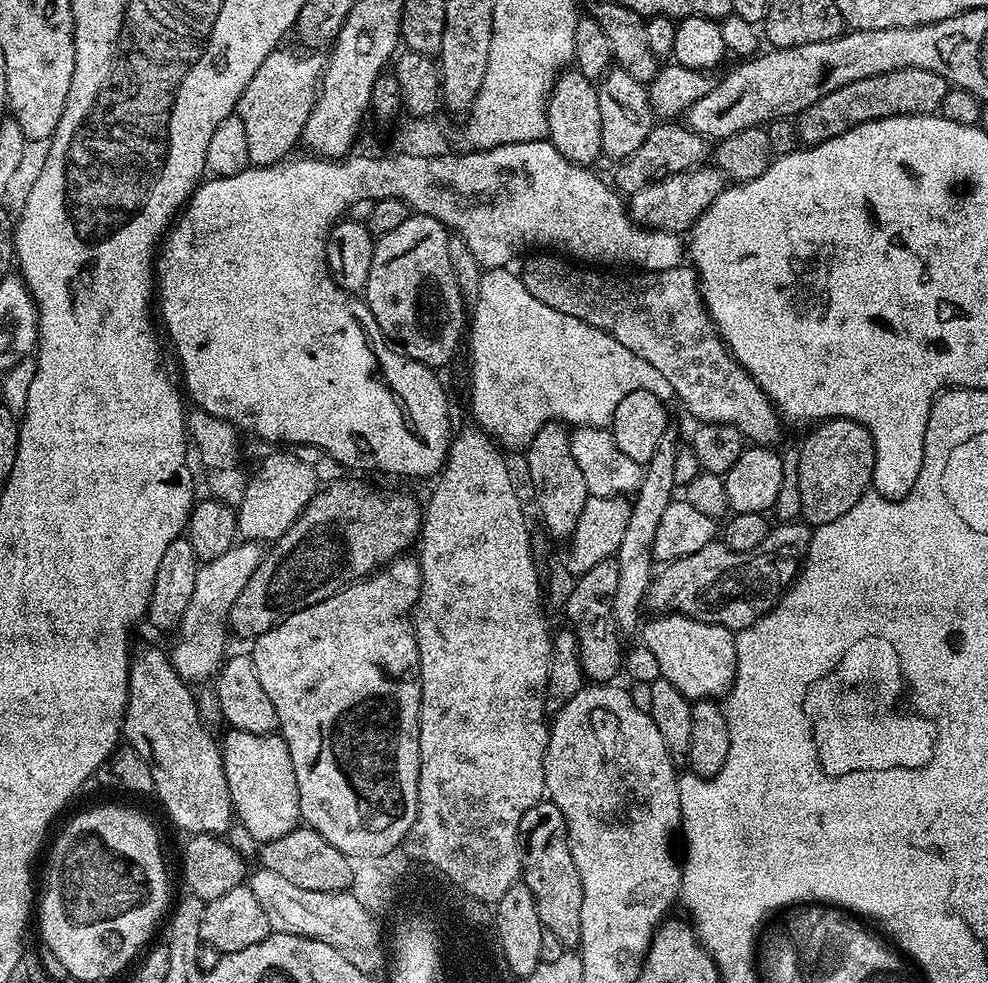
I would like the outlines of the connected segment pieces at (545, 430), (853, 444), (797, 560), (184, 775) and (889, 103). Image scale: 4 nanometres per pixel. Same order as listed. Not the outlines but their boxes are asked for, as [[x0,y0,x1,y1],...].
[[526,422,589,537],[794,418,876,526],[646,522,812,630],[123,648,234,836],[795,68,950,145]]

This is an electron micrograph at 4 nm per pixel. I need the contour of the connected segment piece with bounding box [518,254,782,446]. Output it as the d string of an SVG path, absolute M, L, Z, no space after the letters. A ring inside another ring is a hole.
M532 254L528 261L524 264L524 269L519 269L518 275L520 281L526 286L526 290L530 290L530 294L534 294L534 298L538 298L538 302L546 302L546 306L550 306L550 310L558 310L562 314L570 314L570 318L578 318L582 322L586 322L590 326L594 326L598 330L602 330L608 336L613 336L618 342L622 342L622 346L626 346L626 350L634 350L634 354L638 354L638 358L646 358L650 362L650 366L654 366L654 370L658 370L658 374L662 374L666 378L666 382L670 382L673 397L684 403L684 408L690 415L700 424L729 424L734 426L741 434L744 435L745 441L751 442L756 446L776 446L780 440L780 424L782 425L782 417L776 411L776 406L772 399L766 395L758 386L758 382L754 382L754 378L733 358L731 352L728 351L724 341L720 339L720 333L716 331L716 326L712 322L712 317L706 311L706 305L702 294L700 293L700 282L696 279L696 270L691 266L681 266L674 270L662 270L661 272L641 271L640 276L603 276L603 271L593 270L588 266L577 266L575 263L569 262L567 259L556 256L544 256L548 254Z

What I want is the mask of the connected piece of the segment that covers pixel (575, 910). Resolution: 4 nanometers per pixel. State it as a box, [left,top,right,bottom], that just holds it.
[520,798,582,949]

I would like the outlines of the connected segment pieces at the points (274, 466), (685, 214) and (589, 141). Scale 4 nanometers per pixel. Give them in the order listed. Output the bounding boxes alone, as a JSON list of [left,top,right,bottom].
[[236,450,320,542],[630,166,726,234],[548,70,602,166]]

